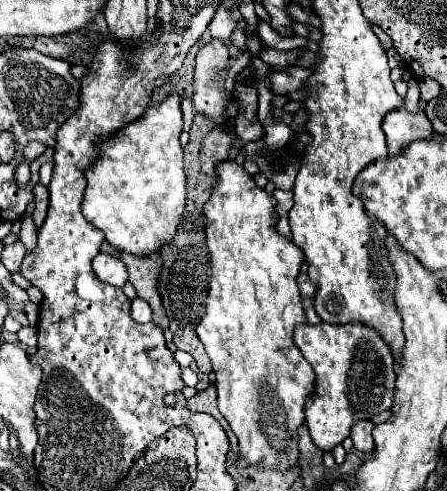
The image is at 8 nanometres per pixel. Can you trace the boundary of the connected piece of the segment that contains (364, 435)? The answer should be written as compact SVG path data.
M357 421L357 423L351 427L351 433L349 433L349 437L353 439L353 447L355 447L357 451L369 453L371 429L373 429L373 423L363 423L363 421Z

